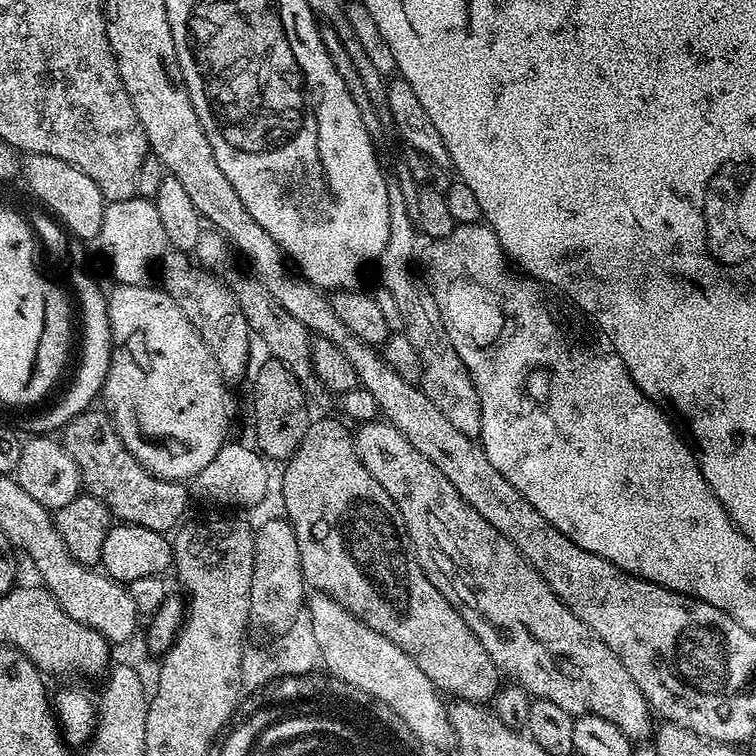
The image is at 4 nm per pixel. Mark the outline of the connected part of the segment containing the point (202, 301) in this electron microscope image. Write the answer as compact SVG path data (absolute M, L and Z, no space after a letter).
M169 250L158 265L158 280L164 292L170 294L170 298L178 302L178 310L190 318L202 342L206 342L214 354L214 362L218 362L218 370L224 381L233 382L242 379L248 368L248 355L252 352L254 337L246 322L246 314L242 314L242 306L238 306L231 288L216 276L219 275L215 271L196 263L187 252Z

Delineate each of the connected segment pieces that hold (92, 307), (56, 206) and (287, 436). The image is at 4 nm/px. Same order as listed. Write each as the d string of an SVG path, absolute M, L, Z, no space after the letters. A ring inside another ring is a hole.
M76 270L70 276L70 282L78 293L78 304L82 314L82 348L76 374L60 402L46 412L32 417L26 424L29 435L49 435L61 431L78 414L87 411L95 398L103 391L105 376L109 372L109 360L112 357L112 331L110 330L108 297L97 280L84 270Z
M31 154L23 161L22 176L28 179L29 190L45 204L43 207L73 237L76 235L80 240L92 241L99 237L106 201L98 186L94 186L94 182L90 182L90 178L82 174L82 170L46 154Z
M271 358L265 361L265 364L257 370L256 381L252 384L252 420L256 423L254 444L269 461L284 462L298 450L308 429L309 393L282 362Z

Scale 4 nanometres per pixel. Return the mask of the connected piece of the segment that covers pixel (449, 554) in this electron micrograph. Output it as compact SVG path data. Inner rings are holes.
M364 422L355 429L356 453L374 474L382 490L394 498L394 506L398 506L398 514L402 514L402 522L406 526L406 534L410 538L412 548L416 551L422 570L430 578L430 582L444 595L446 602L458 610L460 617L474 630L478 642L482 642L482 650L490 654L496 667L509 681L515 682L528 693L529 697L546 702L554 702L562 706L571 716L598 714L598 718L606 718L606 722L614 722L622 734L626 734L634 742L644 742L653 735L654 713L649 708L642 690L626 674L626 666L618 662L618 654L582 622L562 601L554 590L530 566L526 559L506 537L498 534L474 506L467 504L454 490L454 485L430 458L425 458L420 451L414 450L405 436L394 425L387 422Z

